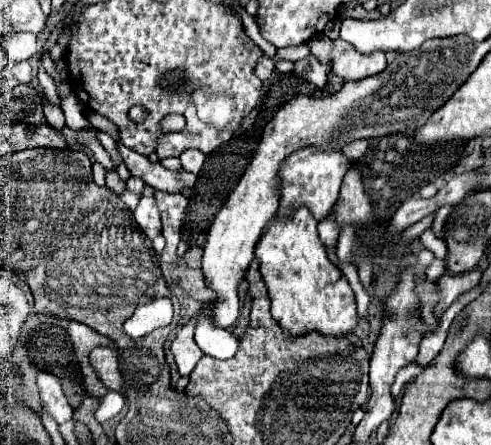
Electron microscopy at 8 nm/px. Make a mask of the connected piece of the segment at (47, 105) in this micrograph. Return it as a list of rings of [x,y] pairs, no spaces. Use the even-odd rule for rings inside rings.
[[[43,89],[40,90],[39,96],[42,100],[44,113],[46,113],[46,119],[48,119],[50,123],[52,123],[52,127],[54,127],[54,129],[58,129],[58,131],[62,131],[62,129],[66,127],[66,119],[64,119],[64,113],[62,113],[62,109],[58,109],[58,107],[54,107],[54,105],[52,105],[52,103],[48,101]]]

